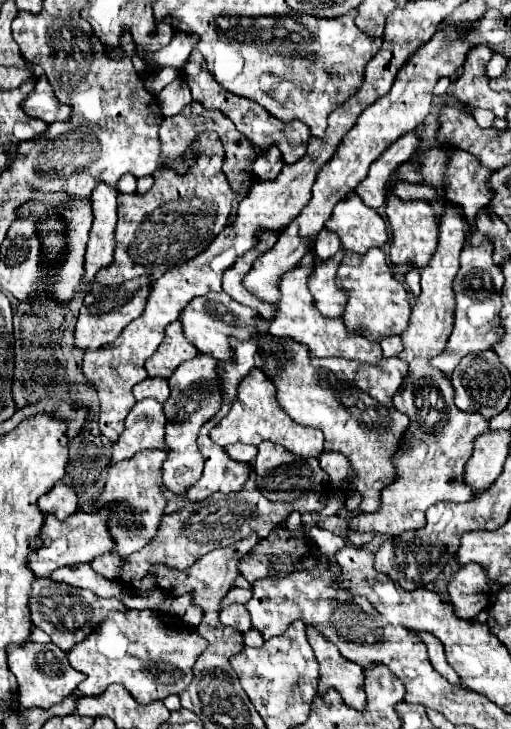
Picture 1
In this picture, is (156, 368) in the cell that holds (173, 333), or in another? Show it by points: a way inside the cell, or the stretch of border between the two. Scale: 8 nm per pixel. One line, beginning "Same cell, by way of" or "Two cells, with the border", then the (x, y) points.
Same cell, by way of (172, 346)

